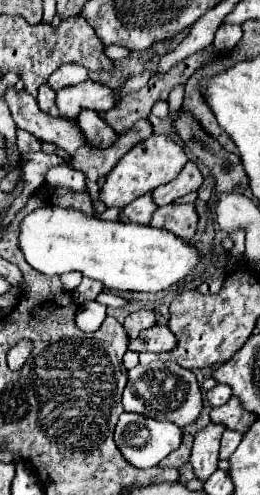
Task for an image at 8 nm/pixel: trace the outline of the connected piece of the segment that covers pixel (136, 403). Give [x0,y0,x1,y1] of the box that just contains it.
[123,362,203,428]

